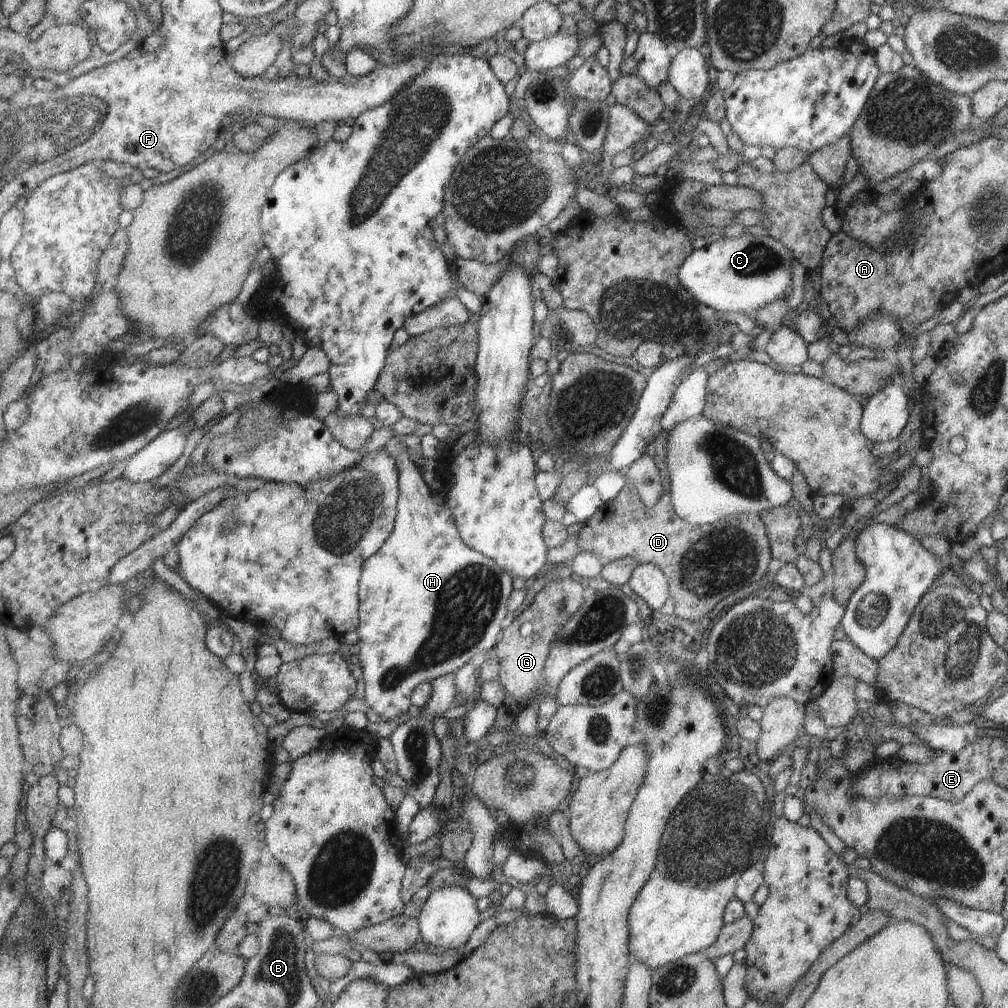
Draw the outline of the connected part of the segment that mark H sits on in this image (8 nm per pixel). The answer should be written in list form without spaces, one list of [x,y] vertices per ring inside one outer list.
[[[394,436],[390,439],[390,442],[386,444],[385,450],[392,452],[392,456],[396,456],[396,460],[400,464],[400,488],[401,497],[399,502],[399,516],[396,519],[395,534],[388,539],[388,542],[384,544],[382,550],[378,554],[371,556],[368,559],[364,570],[362,570],[362,580],[360,580],[360,616],[361,622],[359,633],[359,646],[361,648],[361,654],[359,659],[365,670],[365,700],[369,707],[371,707],[379,716],[382,721],[392,722],[392,720],[400,720],[400,716],[408,716],[408,709],[412,708],[414,691],[427,682],[433,683],[435,680],[442,678],[443,676],[457,673],[461,668],[464,668],[468,662],[472,662],[478,654],[486,652],[486,650],[492,650],[496,648],[503,636],[504,632],[504,620],[508,618],[508,602],[510,602],[510,596],[512,592],[516,590],[514,588],[514,580],[511,573],[507,571],[499,563],[490,556],[474,549],[467,541],[464,540],[463,534],[460,532],[459,524],[456,521],[454,512],[448,505],[443,502],[438,505],[434,502],[434,496],[432,492],[434,490],[428,485],[428,482],[424,479],[422,470],[418,468],[418,464],[412,460],[412,454],[410,454],[410,448],[408,444],[401,439],[400,436]]]

